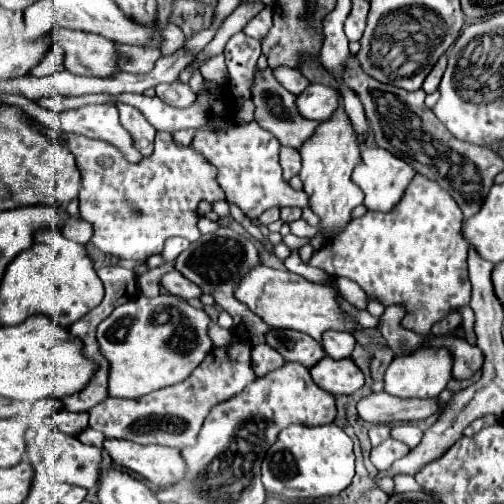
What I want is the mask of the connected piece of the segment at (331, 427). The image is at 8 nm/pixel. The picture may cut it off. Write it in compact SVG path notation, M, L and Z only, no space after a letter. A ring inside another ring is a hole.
M292 424L288 428L284 428L262 462L262 482L264 482L266 492L284 496L286 500L322 500L322 498L338 496L346 486L350 486L352 478L354 478L352 440L336 424L324 424L324 426L316 426L316 428Z

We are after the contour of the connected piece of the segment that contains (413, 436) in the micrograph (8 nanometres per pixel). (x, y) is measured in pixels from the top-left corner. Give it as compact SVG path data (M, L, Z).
M400 422L400 424L396 424L396 426L392 428L392 438L408 444L410 448L414 448L414 446L420 444L422 434L424 434L424 432L422 432L418 426L408 424L408 422Z

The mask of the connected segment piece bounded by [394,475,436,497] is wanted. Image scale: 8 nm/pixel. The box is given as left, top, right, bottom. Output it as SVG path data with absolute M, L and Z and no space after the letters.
M398 475L394 478L394 484L396 488L396 493L406 493L406 492L419 492L422 491L423 493L436 496L434 492L430 490L426 490L416 482L413 476L408 475Z

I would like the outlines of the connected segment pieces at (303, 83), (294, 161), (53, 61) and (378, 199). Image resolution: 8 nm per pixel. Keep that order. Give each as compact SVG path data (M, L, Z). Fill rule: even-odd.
M280 66L274 68L274 78L292 94L300 94L310 82L300 74L298 68L288 68L288 66Z
M280 148L280 166L284 168L284 180L290 182L290 178L300 172L300 154L298 154L298 150Z
M52 46L52 48L44 54L44 58L30 70L30 74L34 74L34 76L52 76L52 74L64 70L64 64L62 64L62 62L64 62L62 50L56 48L56 46Z
M378 146L362 148L362 164L358 164L352 172L352 180L364 192L364 206L372 212L392 210L400 202L400 196L404 196L404 192L414 176L416 176L416 172L410 164L406 164L404 160L396 158L394 154L390 154L384 148L378 148Z

